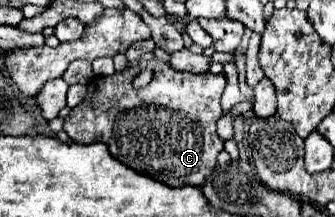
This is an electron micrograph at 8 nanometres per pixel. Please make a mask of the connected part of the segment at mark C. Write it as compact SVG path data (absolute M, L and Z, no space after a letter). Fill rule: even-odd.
M158 59L148 61L148 67L154 71L154 79L142 89L132 87L132 79L138 73L138 67L130 67L124 73L114 73L108 77L94 77L88 83L86 99L80 105L76 105L70 111L70 115L64 119L64 131L74 143L84 143L84 145L96 141L106 143L114 159L168 187L184 187L184 185L202 187L208 175L212 175L216 167L216 155L224 149L224 143L216 135L216 121L222 115L220 97L226 87L226 77L212 73L206 75L182 73Z

